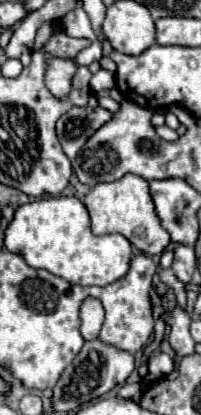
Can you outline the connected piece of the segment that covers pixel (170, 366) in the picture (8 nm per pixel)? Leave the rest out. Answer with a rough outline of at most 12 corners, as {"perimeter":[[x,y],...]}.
{"perimeter":[[158,353],[150,361],[148,371],[158,379],[174,371],[174,359]]}

